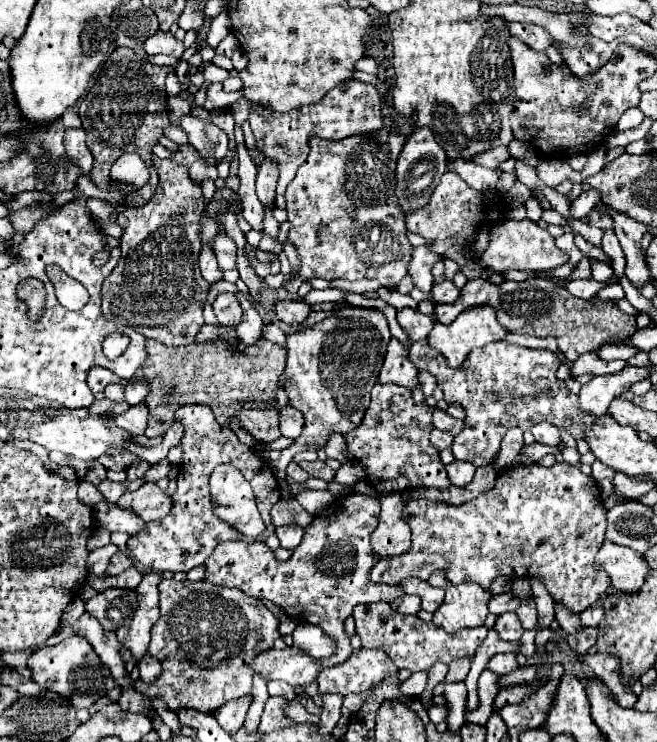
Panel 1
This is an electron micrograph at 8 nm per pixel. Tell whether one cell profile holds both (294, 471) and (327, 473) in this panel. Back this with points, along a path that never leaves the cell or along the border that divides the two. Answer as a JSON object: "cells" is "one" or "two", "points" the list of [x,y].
{"cells":"two","points":[[299,463],[311,476]]}

